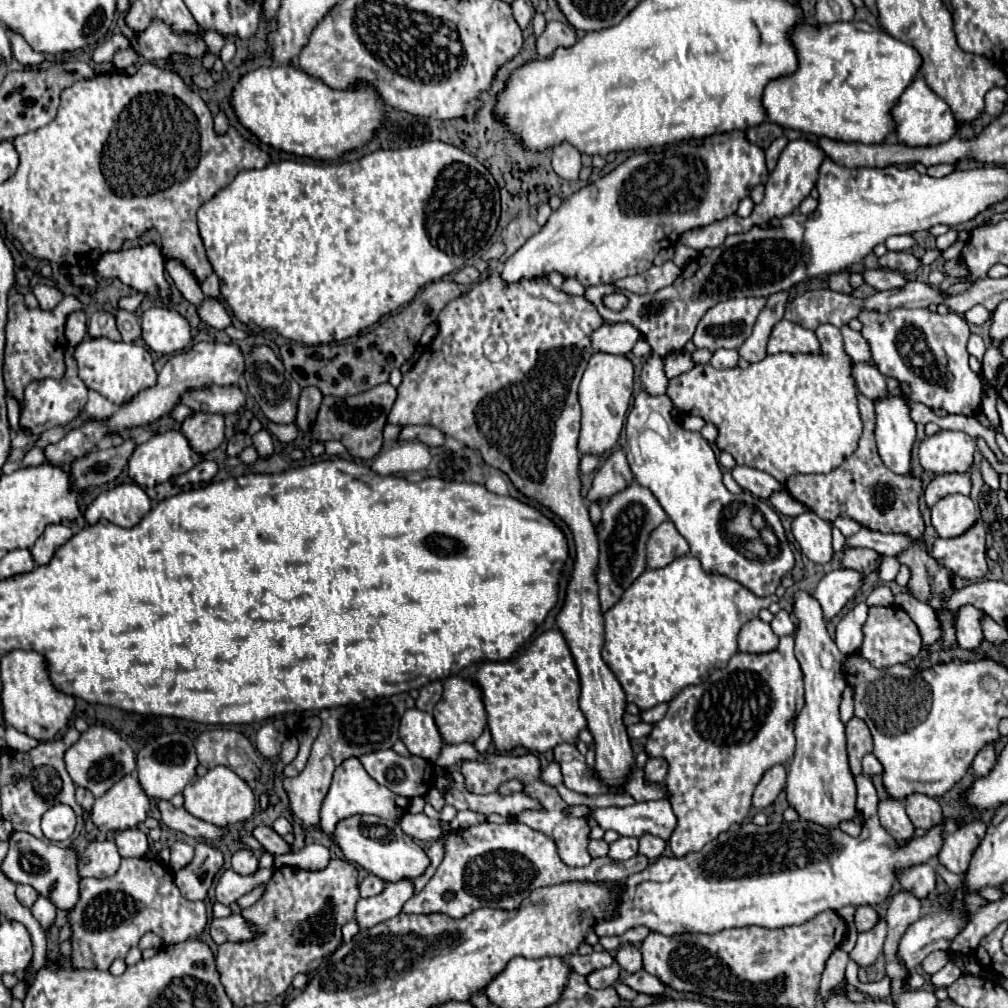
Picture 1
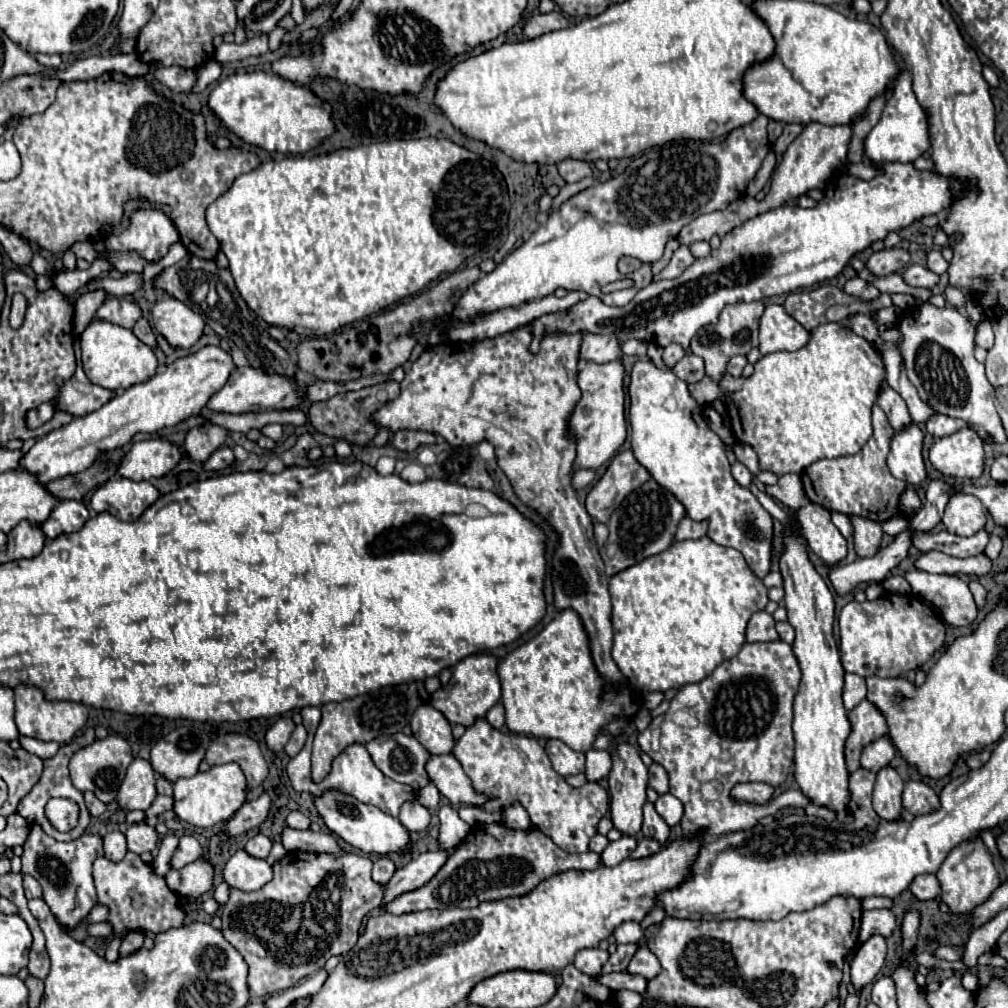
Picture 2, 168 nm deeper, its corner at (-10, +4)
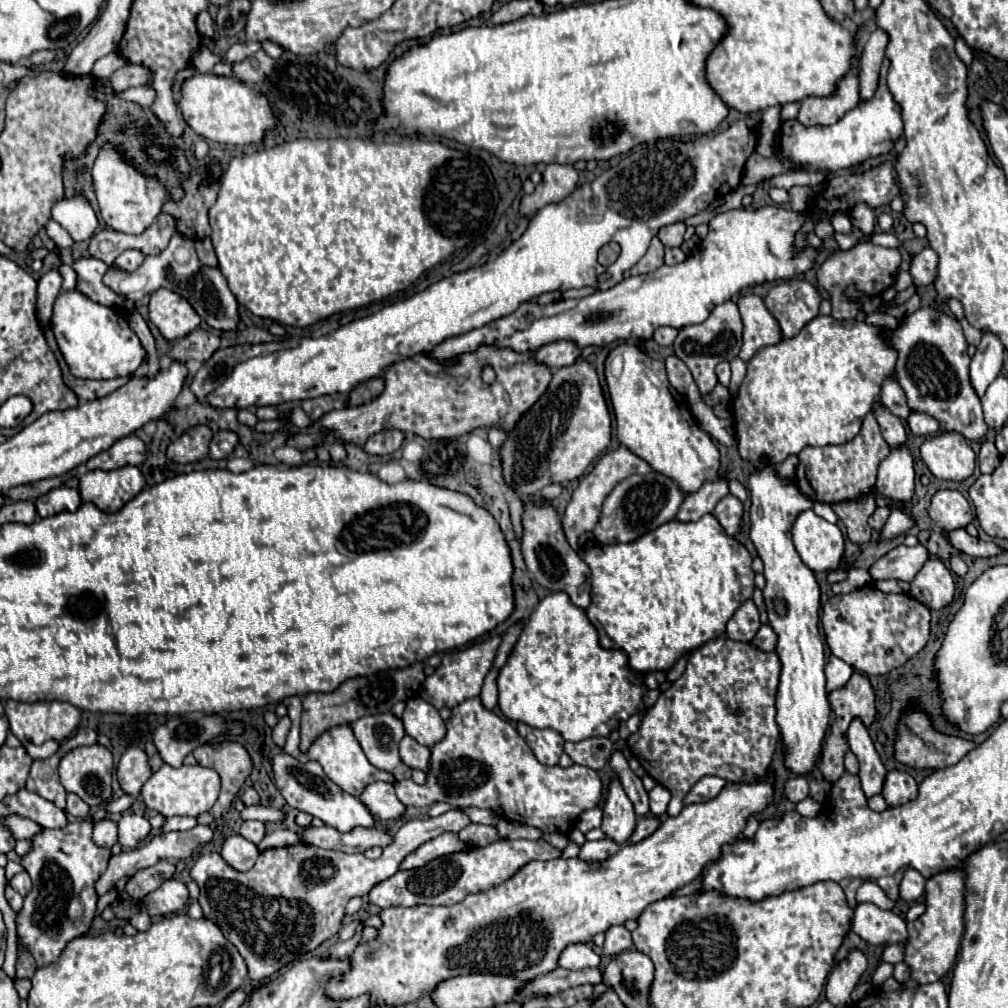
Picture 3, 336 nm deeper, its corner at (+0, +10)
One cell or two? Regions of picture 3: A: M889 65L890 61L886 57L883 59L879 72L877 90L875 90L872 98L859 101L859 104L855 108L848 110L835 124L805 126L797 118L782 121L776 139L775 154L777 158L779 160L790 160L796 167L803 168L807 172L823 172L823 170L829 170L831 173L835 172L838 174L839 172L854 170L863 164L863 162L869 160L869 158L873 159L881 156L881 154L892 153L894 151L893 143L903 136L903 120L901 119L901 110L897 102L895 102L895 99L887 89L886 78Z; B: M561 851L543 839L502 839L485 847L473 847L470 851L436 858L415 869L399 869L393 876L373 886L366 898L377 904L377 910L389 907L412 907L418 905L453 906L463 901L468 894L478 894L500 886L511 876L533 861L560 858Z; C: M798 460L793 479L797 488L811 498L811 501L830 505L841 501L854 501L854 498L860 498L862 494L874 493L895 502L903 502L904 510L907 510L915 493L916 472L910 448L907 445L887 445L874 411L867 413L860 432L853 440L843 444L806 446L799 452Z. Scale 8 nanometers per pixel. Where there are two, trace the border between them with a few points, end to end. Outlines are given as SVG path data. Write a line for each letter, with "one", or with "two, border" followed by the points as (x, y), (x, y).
A: one
B: one
C: two, border (892, 447), (878, 464), (875, 481), (871, 489), (872, 492)

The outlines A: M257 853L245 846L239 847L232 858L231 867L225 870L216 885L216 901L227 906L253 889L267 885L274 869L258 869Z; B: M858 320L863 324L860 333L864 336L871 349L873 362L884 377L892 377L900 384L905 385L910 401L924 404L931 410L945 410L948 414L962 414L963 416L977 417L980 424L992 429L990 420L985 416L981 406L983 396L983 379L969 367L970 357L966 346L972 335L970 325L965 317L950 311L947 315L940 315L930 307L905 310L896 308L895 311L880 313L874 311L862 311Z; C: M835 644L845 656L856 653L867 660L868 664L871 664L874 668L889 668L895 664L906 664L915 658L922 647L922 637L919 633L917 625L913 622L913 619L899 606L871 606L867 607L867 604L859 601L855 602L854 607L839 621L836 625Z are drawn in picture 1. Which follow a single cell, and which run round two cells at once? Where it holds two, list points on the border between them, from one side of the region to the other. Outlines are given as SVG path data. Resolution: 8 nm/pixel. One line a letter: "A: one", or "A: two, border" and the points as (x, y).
A: two, border (231, 868), (243, 874), (251, 873), (257, 869)
B: one
C: two, border (868, 608), (861, 626), (862, 639), (856, 652)

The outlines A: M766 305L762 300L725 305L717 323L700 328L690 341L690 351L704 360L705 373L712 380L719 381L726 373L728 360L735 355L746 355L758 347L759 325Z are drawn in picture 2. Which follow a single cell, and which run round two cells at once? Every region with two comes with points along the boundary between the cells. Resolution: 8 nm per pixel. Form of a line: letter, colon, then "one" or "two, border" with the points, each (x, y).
A: one

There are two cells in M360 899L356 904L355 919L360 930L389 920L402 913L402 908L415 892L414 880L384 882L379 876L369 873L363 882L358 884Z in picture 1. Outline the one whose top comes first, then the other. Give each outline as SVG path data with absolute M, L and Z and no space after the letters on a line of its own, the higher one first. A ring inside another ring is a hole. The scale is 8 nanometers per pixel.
M369 873L368 876L365 876L363 882L358 884L360 890L360 897L369 898L372 896L377 896L385 888L386 882L375 876L375 874Z
M414 880L391 881L385 884L384 890L369 898L360 897L356 904L355 919L360 930L367 930L373 926L389 920L402 913L402 908L415 892Z

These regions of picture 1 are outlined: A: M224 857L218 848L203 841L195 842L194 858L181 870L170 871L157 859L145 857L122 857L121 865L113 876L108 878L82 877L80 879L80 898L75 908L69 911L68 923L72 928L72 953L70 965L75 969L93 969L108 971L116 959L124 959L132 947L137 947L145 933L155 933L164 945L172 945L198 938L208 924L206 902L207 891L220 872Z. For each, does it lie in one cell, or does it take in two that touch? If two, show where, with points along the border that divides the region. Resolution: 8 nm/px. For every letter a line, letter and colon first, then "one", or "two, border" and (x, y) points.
A: two, border (172, 871), (172, 881), (184, 898), (203, 901)

